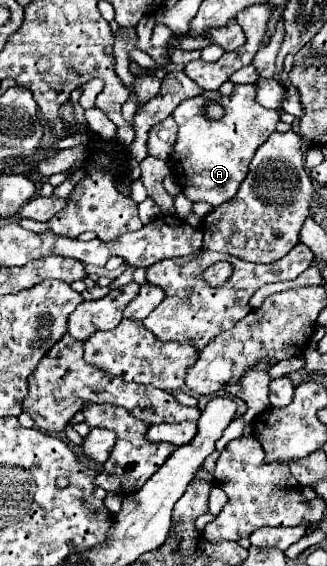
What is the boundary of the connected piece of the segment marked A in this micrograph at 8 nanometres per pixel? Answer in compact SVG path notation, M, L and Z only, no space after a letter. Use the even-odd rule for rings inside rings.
M237 84L229 96L221 96L219 92L203 92L201 96L181 102L173 110L173 118L179 126L179 132L175 150L169 158L171 174L177 176L177 180L183 184L183 194L191 202L219 206L237 194L241 182L247 176L247 166L255 150L275 132L279 112L267 110L255 102L253 84ZM207 100L217 100L225 108L225 116L221 120L209 122L203 118L203 104Z

